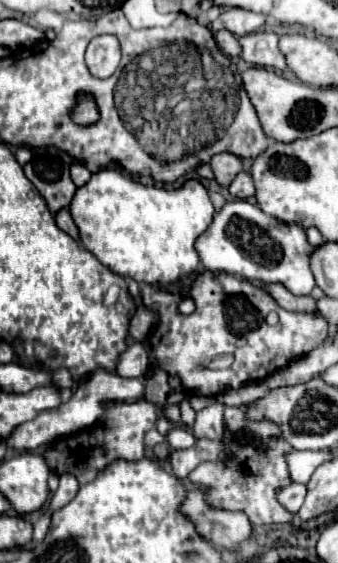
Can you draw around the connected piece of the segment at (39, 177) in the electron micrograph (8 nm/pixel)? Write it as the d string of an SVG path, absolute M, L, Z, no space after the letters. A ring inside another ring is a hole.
M35 150L31 162L23 166L27 178L45 198L53 216L61 208L69 208L77 192L69 168L71 168L71 158L55 150Z

